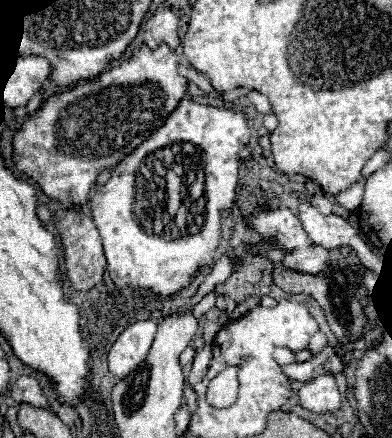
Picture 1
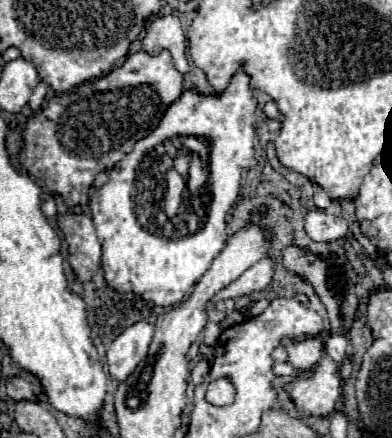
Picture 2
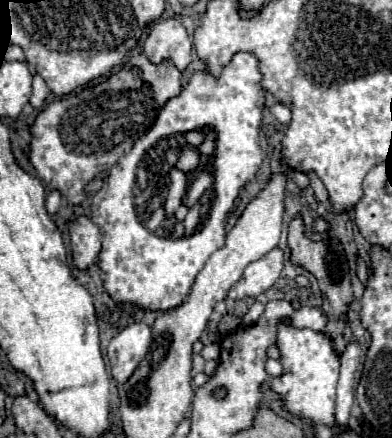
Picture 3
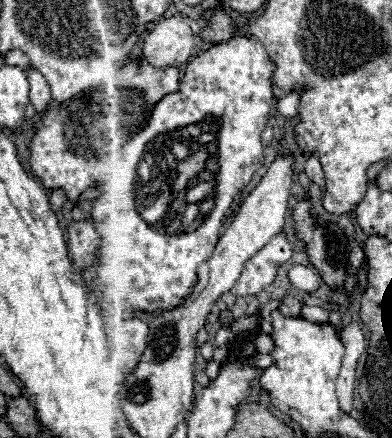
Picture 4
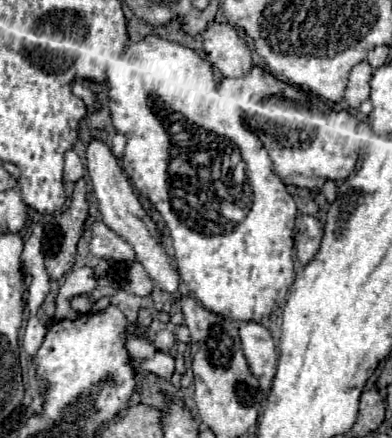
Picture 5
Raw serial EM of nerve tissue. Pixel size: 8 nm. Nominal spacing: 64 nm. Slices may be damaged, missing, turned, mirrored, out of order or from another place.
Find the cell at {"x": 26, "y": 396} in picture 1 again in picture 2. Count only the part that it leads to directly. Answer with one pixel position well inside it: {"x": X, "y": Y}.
{"x": 20, "y": 390}

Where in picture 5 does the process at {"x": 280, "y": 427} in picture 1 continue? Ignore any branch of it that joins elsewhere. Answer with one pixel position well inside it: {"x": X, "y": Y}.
{"x": 139, "y": 424}

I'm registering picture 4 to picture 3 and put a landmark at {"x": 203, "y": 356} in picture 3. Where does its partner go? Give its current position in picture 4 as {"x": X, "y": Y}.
{"x": 203, "y": 352}

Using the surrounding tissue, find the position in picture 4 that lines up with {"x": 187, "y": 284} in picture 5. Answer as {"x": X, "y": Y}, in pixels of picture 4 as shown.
{"x": 200, "y": 281}

